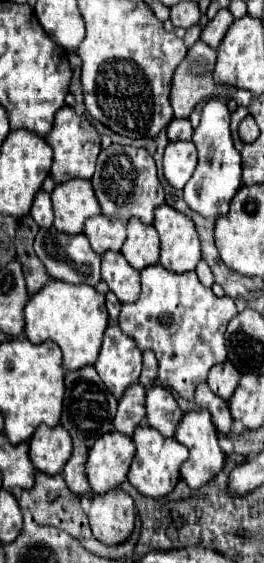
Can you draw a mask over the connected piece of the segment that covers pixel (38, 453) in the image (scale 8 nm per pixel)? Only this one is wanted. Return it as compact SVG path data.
M61 424L55 428L39 426L29 446L29 458L33 466L47 474L63 472L63 466L71 456L71 436Z

